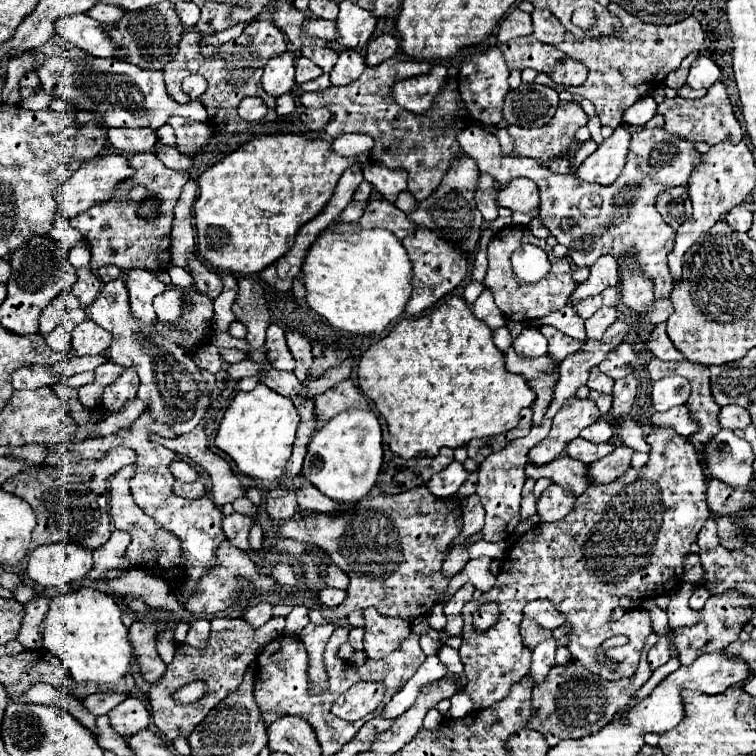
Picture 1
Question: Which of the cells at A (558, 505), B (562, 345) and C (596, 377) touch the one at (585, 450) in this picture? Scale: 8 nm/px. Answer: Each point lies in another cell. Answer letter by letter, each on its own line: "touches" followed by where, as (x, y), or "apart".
A: apart
B: apart
C: apart

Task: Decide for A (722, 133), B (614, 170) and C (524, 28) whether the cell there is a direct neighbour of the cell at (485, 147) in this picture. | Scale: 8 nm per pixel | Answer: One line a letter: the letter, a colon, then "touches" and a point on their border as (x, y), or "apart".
A: touches (676, 135)
B: touches (617, 176)
C: apart

